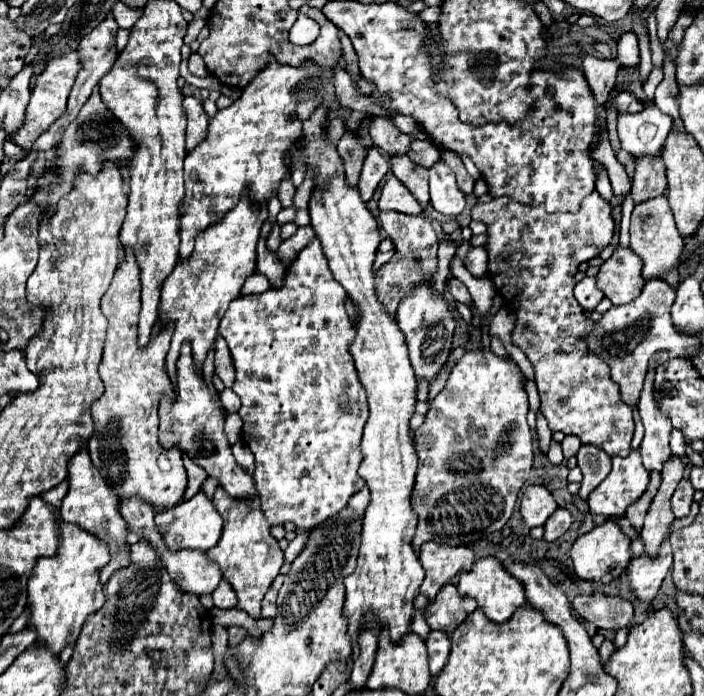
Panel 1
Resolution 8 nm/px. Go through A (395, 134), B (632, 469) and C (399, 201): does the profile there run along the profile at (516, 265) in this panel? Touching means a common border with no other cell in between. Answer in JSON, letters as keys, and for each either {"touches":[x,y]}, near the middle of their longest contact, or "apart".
{"A":"apart","B":{"touches":[622,456]},"C":"apart"}

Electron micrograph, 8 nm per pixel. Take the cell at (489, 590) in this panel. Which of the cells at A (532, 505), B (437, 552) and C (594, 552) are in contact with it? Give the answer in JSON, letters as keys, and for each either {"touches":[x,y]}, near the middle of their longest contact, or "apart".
{"A":"apart","B":{"touches":[468,568]},"C":"apart"}

